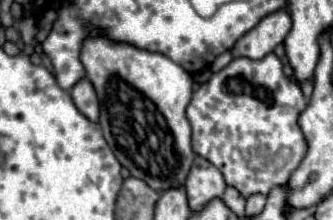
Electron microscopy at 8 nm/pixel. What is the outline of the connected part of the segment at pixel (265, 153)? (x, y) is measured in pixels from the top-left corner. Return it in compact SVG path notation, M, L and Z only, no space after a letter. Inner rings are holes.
M273 52L261 60L233 58L231 64L227 64L223 70L213 74L211 80L199 86L199 90L193 94L191 104L187 106L187 118L193 128L193 150L195 154L207 158L213 166L217 166L223 172L225 182L237 188L243 196L251 196L257 192L269 194L273 186L287 184L291 172L299 166L307 152L305 136L297 124L297 118L305 110L305 106L307 102L301 88L283 74L283 64ZM251 150L257 150L265 158L265 166L261 170L249 168L247 162Z

